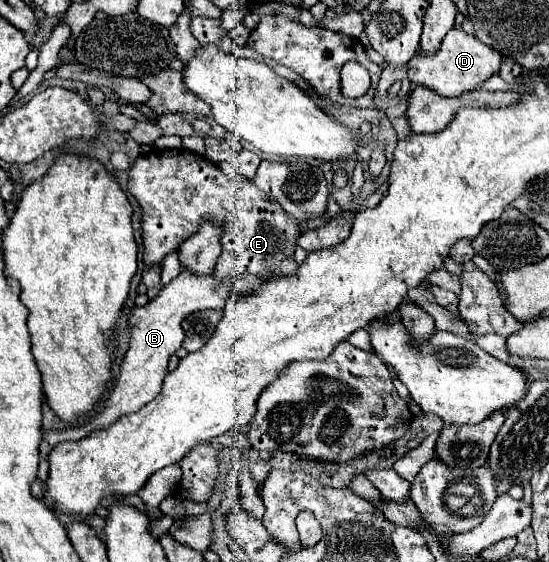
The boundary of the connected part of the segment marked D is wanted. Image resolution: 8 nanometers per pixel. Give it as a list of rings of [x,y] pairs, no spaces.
[[[451,28],[443,38],[437,52],[417,52],[407,62],[407,76],[413,84],[435,90],[441,96],[461,96],[461,92],[475,90],[481,82],[499,72],[501,54],[487,44],[481,44],[475,36],[465,34],[461,28]]]

